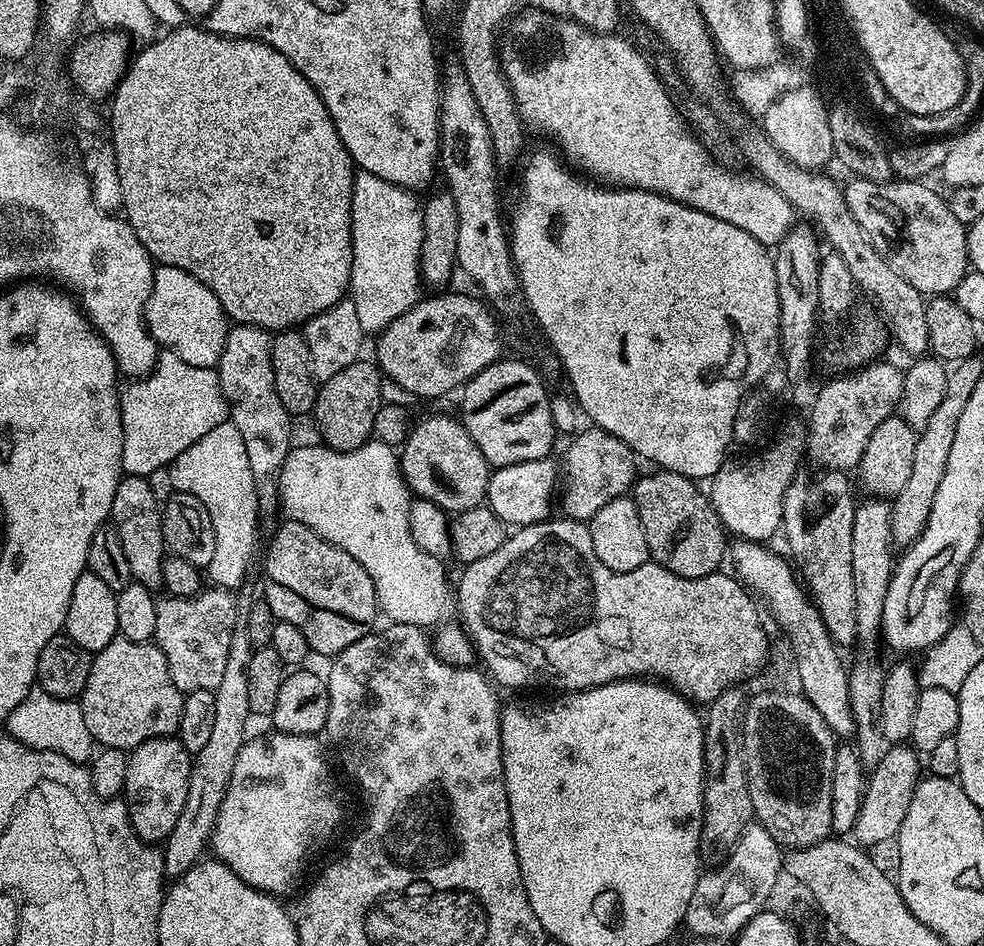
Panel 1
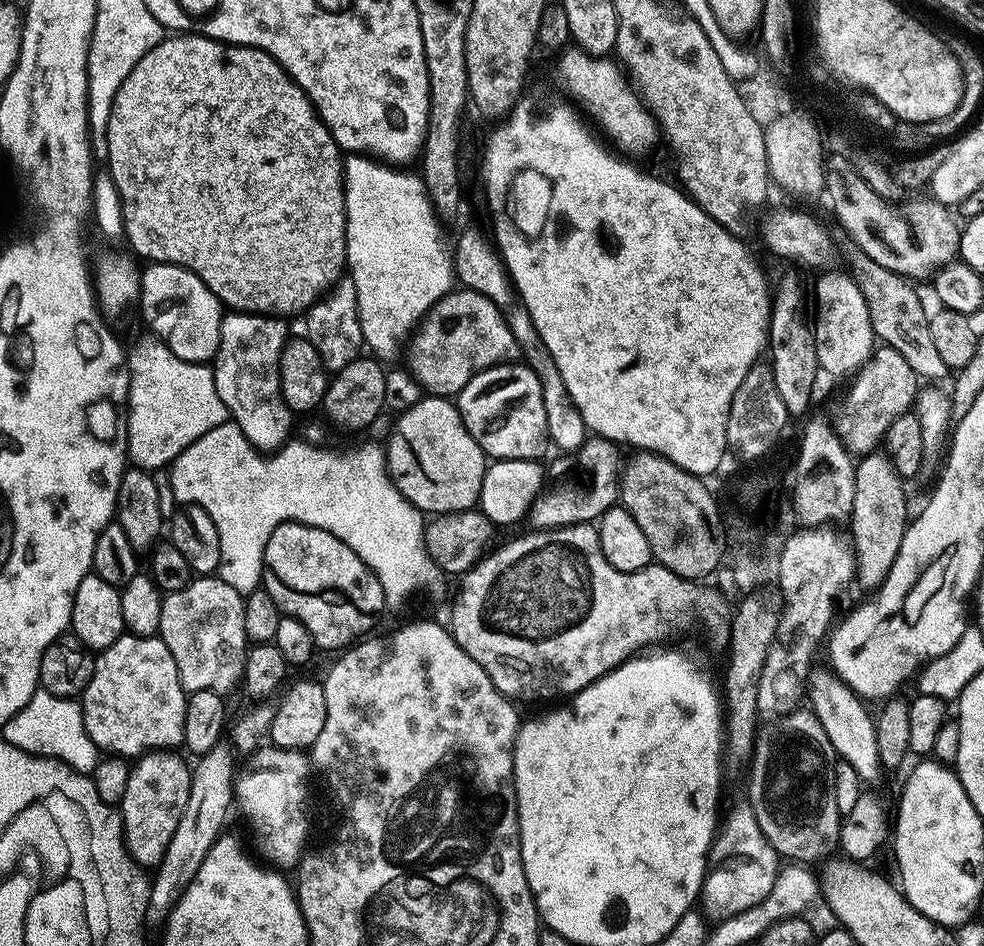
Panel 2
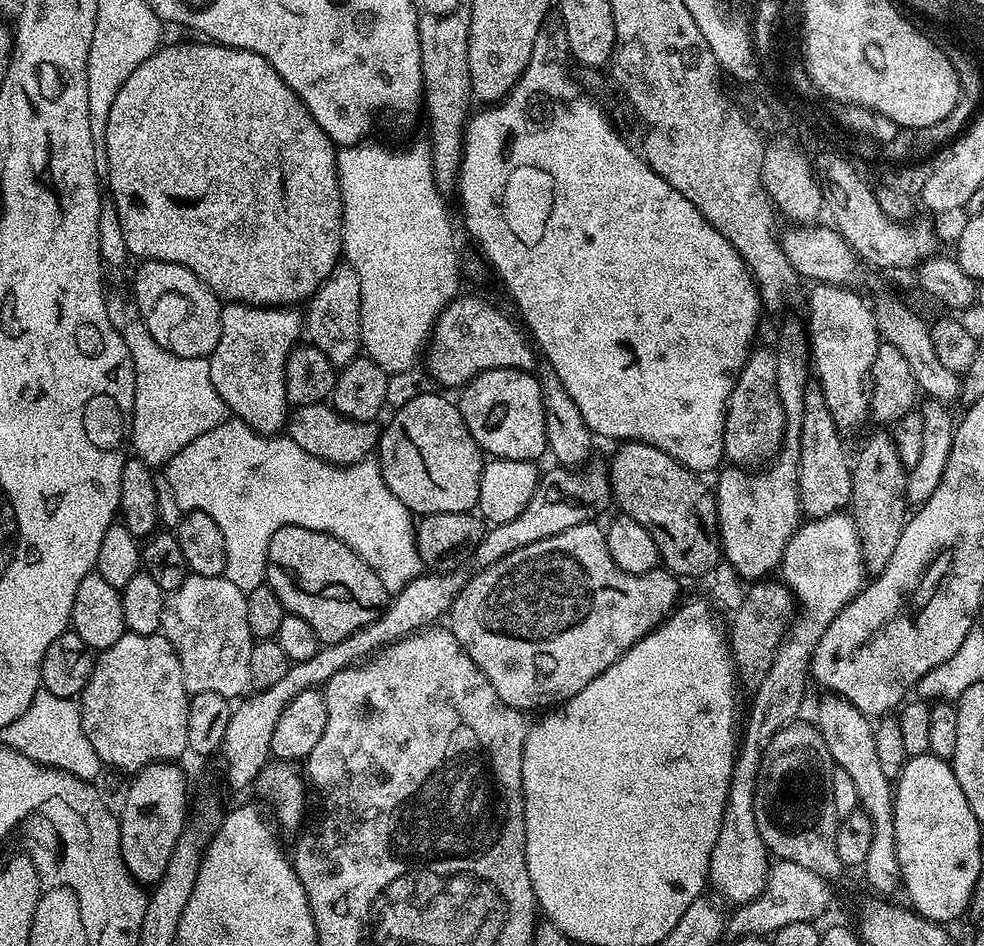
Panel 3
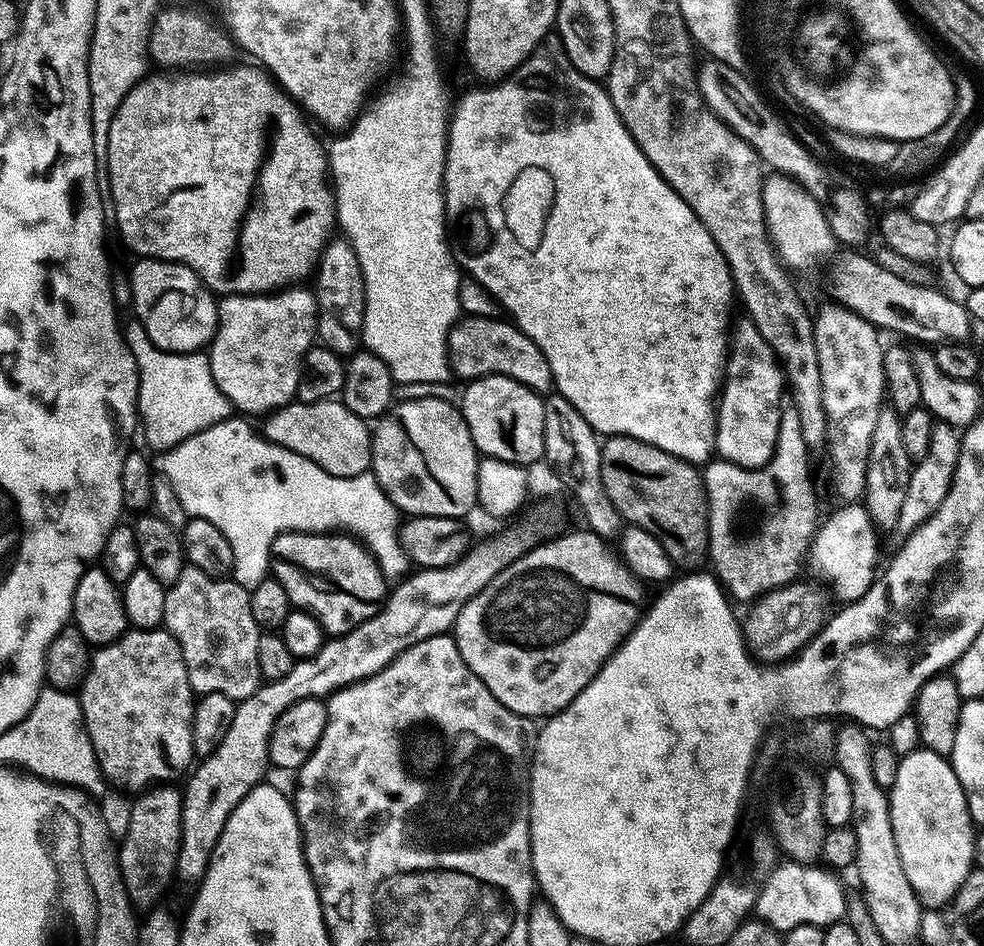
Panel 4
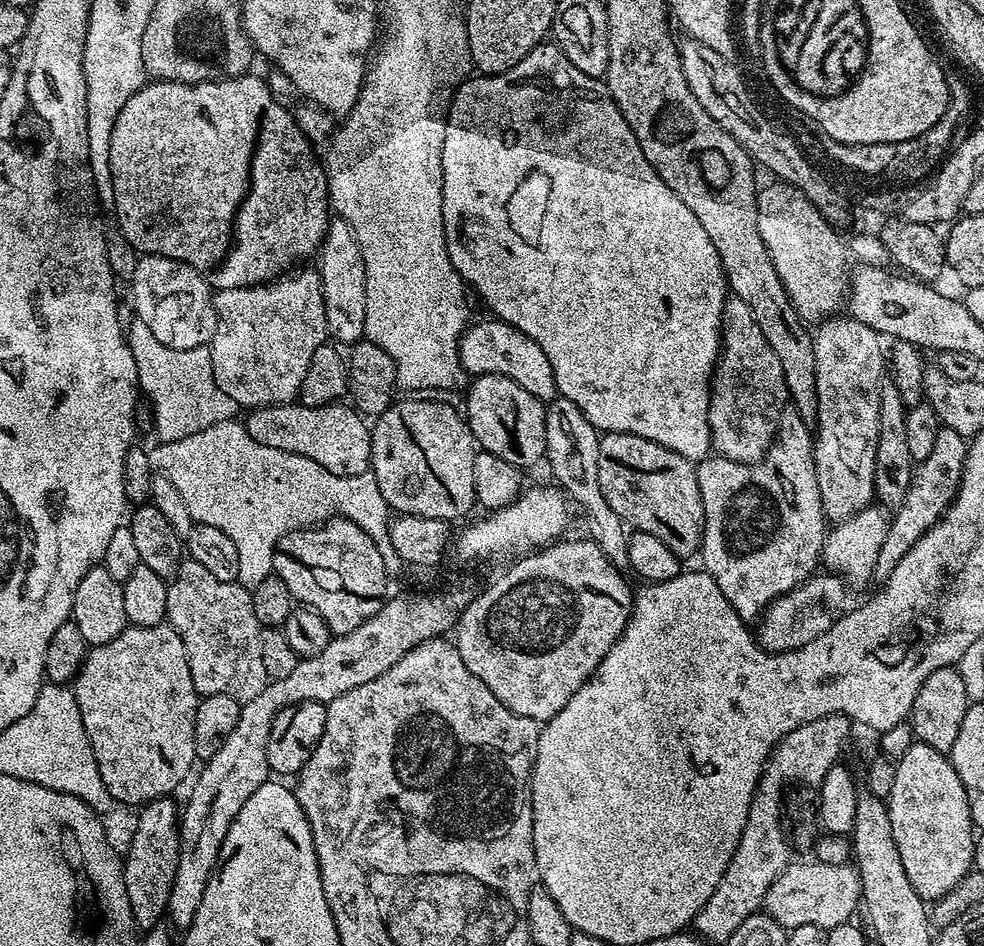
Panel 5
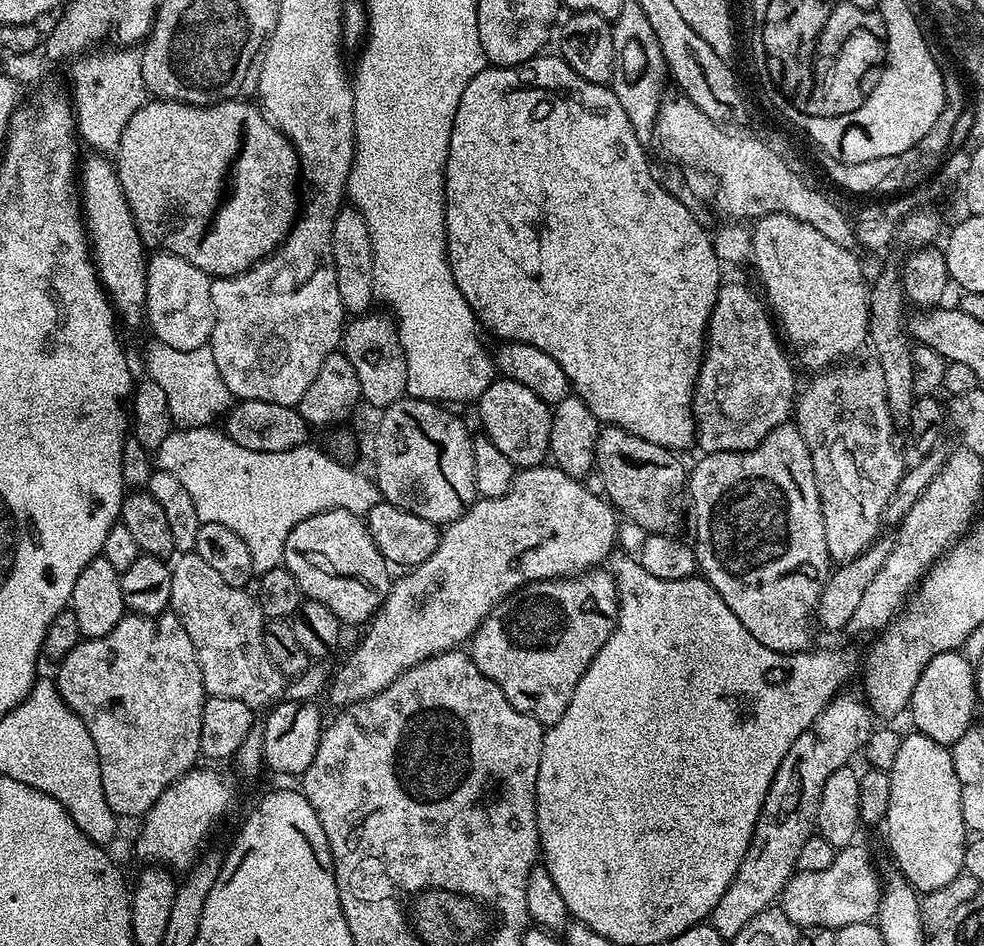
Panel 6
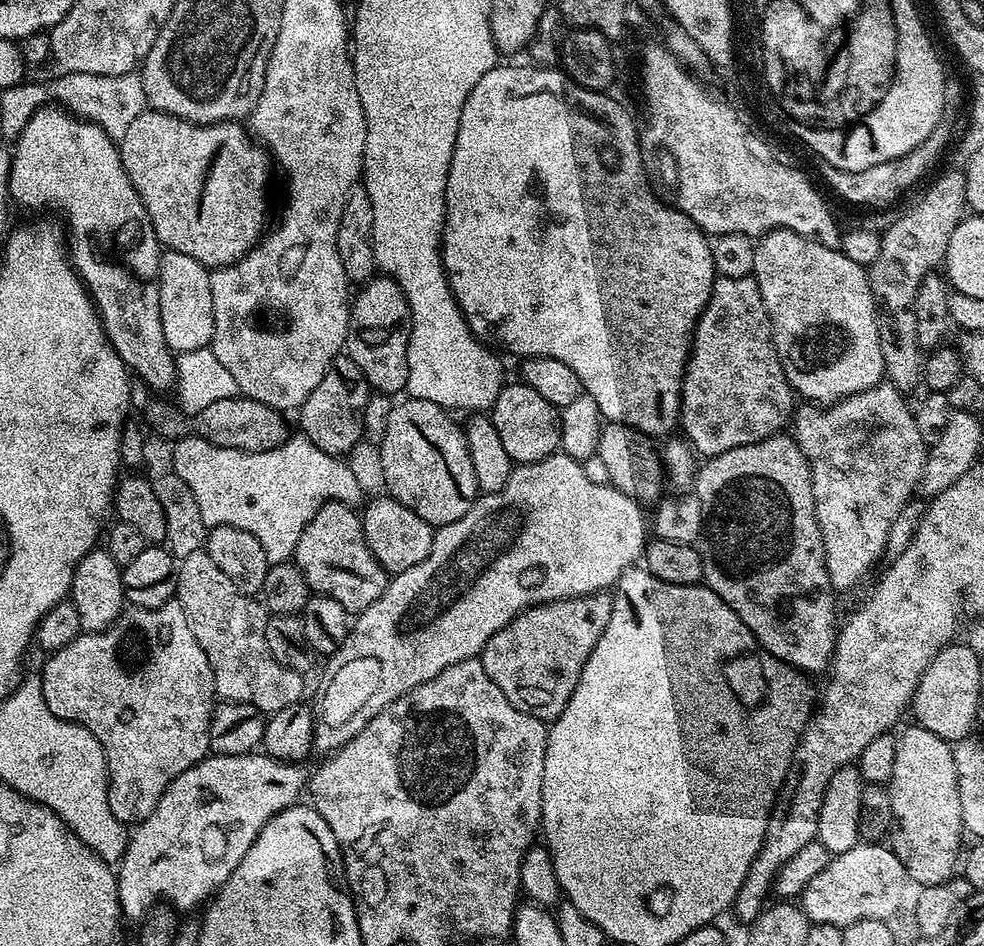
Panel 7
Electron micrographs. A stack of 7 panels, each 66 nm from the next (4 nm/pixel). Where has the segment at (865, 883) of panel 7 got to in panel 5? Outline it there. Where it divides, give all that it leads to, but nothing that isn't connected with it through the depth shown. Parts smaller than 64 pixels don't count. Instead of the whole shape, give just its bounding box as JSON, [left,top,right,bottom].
[763,862,862,929]

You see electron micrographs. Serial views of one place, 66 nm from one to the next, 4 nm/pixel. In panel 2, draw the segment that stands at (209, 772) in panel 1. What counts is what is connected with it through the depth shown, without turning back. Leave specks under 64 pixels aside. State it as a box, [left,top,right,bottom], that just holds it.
[147,743,238,926]

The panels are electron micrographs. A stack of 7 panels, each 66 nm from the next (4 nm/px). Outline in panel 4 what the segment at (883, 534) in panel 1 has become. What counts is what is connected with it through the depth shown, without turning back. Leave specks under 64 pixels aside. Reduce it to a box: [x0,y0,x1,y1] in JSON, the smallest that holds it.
[862,406,914,529]

